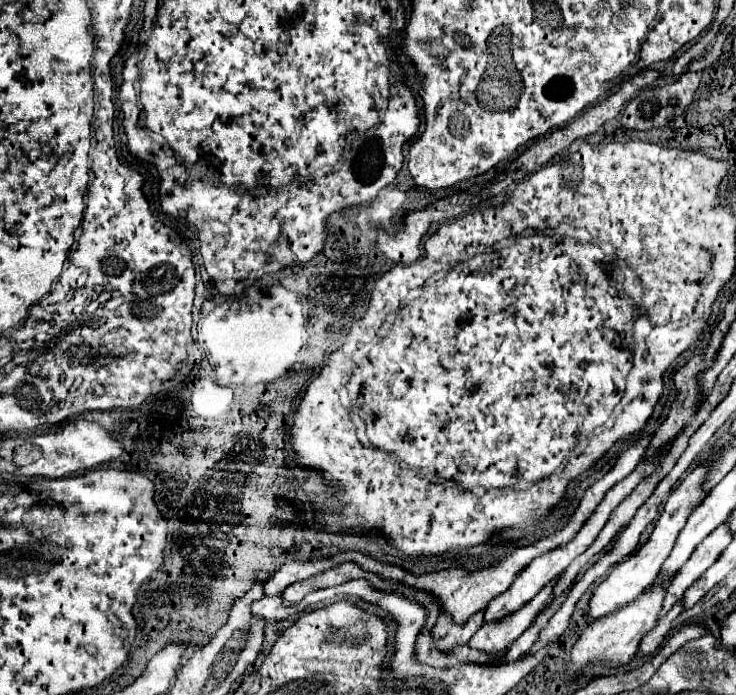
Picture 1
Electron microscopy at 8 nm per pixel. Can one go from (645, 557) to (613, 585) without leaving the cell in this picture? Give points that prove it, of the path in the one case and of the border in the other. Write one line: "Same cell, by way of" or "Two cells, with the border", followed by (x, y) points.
Same cell, by way of (628, 578)

